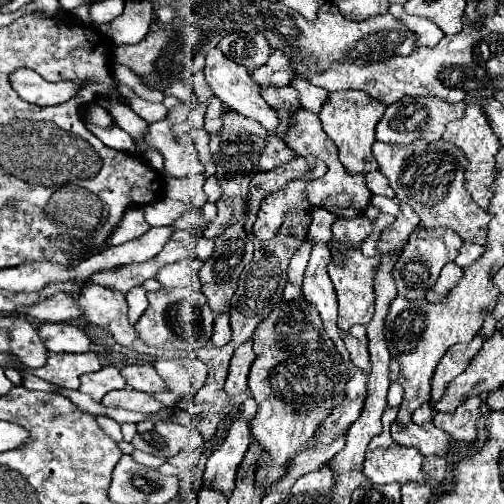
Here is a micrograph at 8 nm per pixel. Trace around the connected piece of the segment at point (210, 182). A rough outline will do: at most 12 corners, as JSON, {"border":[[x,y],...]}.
{"border":[[215,175],[207,177],[205,193],[211,203],[221,197],[221,185]]}

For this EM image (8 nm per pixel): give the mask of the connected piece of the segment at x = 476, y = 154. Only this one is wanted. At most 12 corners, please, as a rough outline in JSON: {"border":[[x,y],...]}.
{"border":[[467,105],[443,139],[469,165],[465,189],[487,209],[499,141],[483,109]]}

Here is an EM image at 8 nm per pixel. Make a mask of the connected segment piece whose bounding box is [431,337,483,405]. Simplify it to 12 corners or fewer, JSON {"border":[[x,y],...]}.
{"border":[[483,337],[447,349],[431,379],[431,405],[465,371]]}

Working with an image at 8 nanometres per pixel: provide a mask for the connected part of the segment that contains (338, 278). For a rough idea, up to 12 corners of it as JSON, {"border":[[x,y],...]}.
{"border":[[343,247],[327,273],[339,329],[369,323],[379,257]]}

